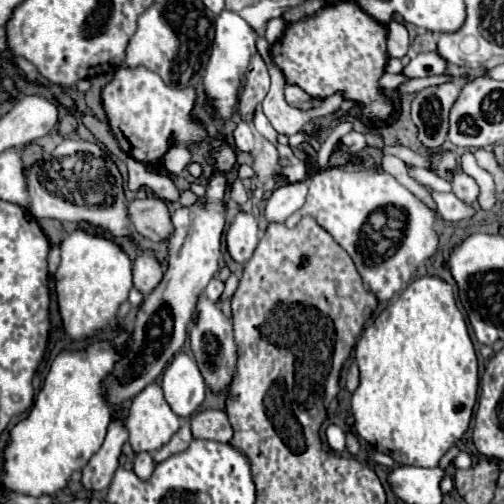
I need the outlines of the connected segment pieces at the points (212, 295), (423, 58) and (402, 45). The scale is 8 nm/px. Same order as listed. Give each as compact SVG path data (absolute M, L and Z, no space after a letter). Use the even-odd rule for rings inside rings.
M212 278L212 280L210 280L210 284L206 286L204 294L206 294L212 302L218 302L218 298L220 298L222 290L224 290L224 282L220 282L218 278Z
M426 52L426 54L418 54L416 58L412 58L402 74L406 78L422 78L422 76L432 76L432 74L442 74L446 68L446 60L440 58L436 52Z
M390 20L386 24L388 30L387 36L387 53L389 57L402 58L410 48L410 40L408 40L408 30L404 28L404 24Z

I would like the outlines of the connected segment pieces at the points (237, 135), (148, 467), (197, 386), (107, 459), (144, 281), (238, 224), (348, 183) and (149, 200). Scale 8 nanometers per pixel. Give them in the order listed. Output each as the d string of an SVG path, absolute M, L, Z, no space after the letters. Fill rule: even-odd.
M238 122L236 130L234 130L234 144L236 144L236 150L252 152L252 148L254 148L254 134L252 134L252 128L250 128L248 122Z
M140 452L134 460L134 474L140 478L140 480L148 480L152 470L154 470L154 462L152 462L152 456L148 452Z
M180 352L164 368L162 390L170 408L182 416L190 418L204 400L206 386L198 372L198 366L192 356Z
M120 418L112 420L100 450L90 458L90 462L82 470L82 484L86 490L104 490L110 486L126 438L128 430L124 422Z
M142 252L134 266L132 266L132 276L134 276L134 288L140 290L144 296L150 294L150 290L154 290L154 286L158 286L158 282L162 280L162 266L158 264L158 260L154 258L154 254L150 252Z
M238 214L228 232L226 232L226 246L228 254L234 262L246 264L254 254L258 244L258 222L252 214Z
M334 166L328 168L314 178L308 180L308 196L306 204L302 206L302 214L310 214L324 230L332 234L332 238L350 254L354 260L358 274L362 276L366 288L380 300L392 300L416 274L418 266L424 264L438 246L438 234L434 232L434 212L424 206L408 188L398 184L390 174L382 170L360 170L360 168L348 168L348 166ZM374 212L384 214L384 226L374 228L370 226L370 218Z
M149 195L145 199L135 199L128 204L128 212L134 228L152 242L162 242L170 238L170 230L174 230L170 222L170 212L164 200Z

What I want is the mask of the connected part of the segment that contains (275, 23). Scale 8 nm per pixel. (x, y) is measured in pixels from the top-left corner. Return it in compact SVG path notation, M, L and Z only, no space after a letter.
M278 16L278 18L272 18L270 22L268 22L268 26L266 26L266 40L270 42L270 44L274 44L278 38L282 38L282 30L286 28L286 24L284 24L284 20Z

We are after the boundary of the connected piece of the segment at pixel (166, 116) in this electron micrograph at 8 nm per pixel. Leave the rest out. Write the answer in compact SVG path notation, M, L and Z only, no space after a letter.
M122 64L114 80L102 90L104 110L120 148L132 158L148 164L156 164L168 150L170 138L176 142L198 142L206 136L200 122L192 120L190 110L194 106L194 88L172 88L146 68L128 68Z

